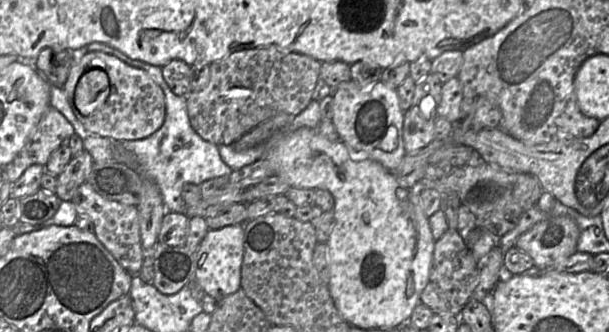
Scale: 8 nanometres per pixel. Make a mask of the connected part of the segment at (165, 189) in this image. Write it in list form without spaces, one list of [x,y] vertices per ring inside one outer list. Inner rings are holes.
[[[91,43],[87,47],[89,52],[96,50],[113,55],[130,66],[144,70],[151,76],[165,95],[166,115],[163,125],[144,139],[114,141],[86,129],[76,118],[62,88],[51,85],[50,106],[62,113],[72,124],[75,133],[83,141],[84,149],[91,155],[94,162],[115,161],[127,166],[135,166],[129,158],[123,156],[122,151],[130,154],[142,172],[158,186],[166,211],[186,214],[188,205],[182,197],[185,184],[200,185],[213,178],[229,176],[233,170],[222,160],[218,146],[204,140],[194,131],[189,121],[186,100],[172,92],[163,78],[162,67],[131,59],[118,49],[103,43]]]

